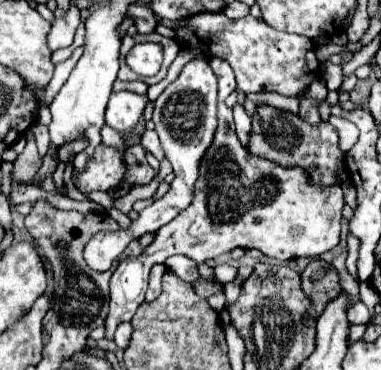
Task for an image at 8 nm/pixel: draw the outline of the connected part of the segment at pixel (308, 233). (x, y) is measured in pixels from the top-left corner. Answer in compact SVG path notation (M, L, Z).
M213 57L211 69L219 79L219 111L217 133L213 145L205 151L201 161L193 201L189 209L181 211L171 223L155 233L149 247L139 257L125 257L119 261L111 277L111 311L105 321L107 339L113 339L115 327L121 321L131 321L137 307L145 301L149 269L157 263L165 263L171 255L185 255L197 263L215 259L235 247L259 249L273 259L297 259L317 257L331 251L339 243L343 191L341 183L347 179L347 171L339 167L337 181L333 185L317 185L301 167L283 167L277 161L265 161L253 157L237 139L233 113L225 105L225 97L235 91L233 69L227 61Z

